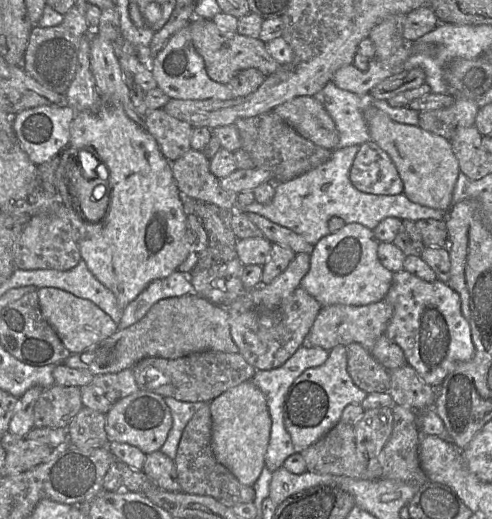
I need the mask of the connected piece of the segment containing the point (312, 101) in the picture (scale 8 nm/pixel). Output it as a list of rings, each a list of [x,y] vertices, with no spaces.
[[[314,96],[293,98],[272,110],[302,137],[327,150],[337,149],[338,131],[333,119]]]

